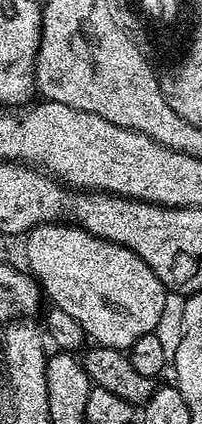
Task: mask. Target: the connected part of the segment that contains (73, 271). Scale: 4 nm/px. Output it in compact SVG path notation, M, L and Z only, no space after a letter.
M70 222L39 224L26 233L26 240L26 267L39 281L42 295L75 318L95 344L125 350L161 322L168 289L133 250L97 238Z

